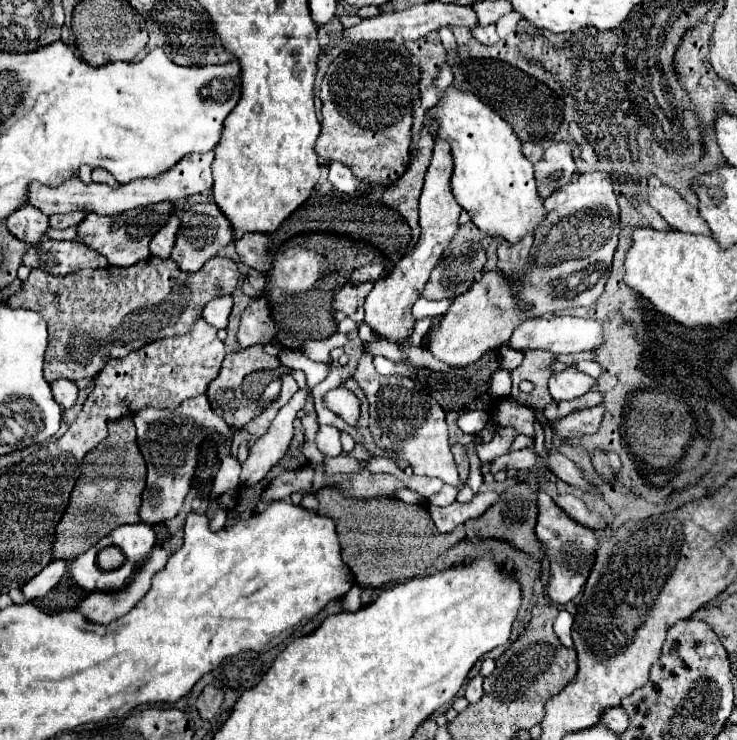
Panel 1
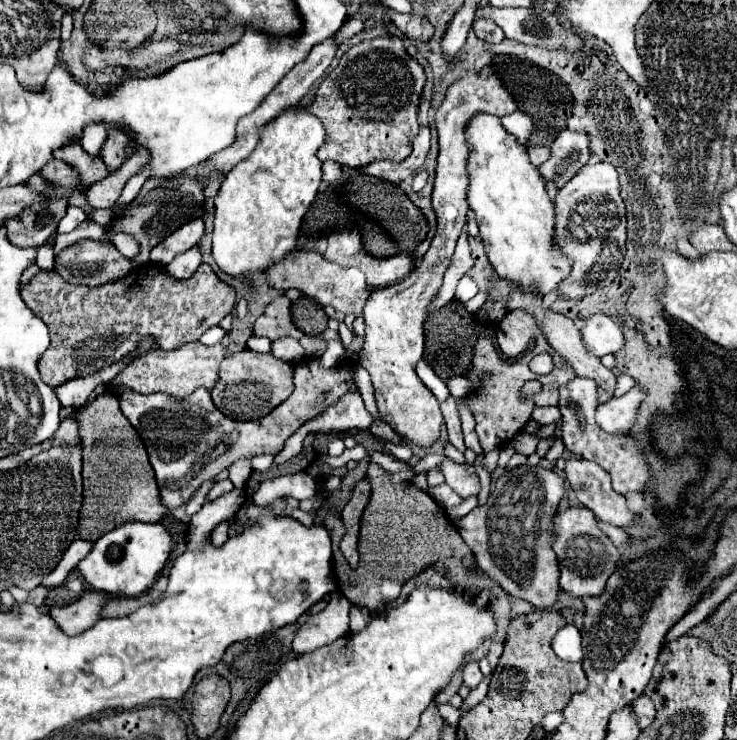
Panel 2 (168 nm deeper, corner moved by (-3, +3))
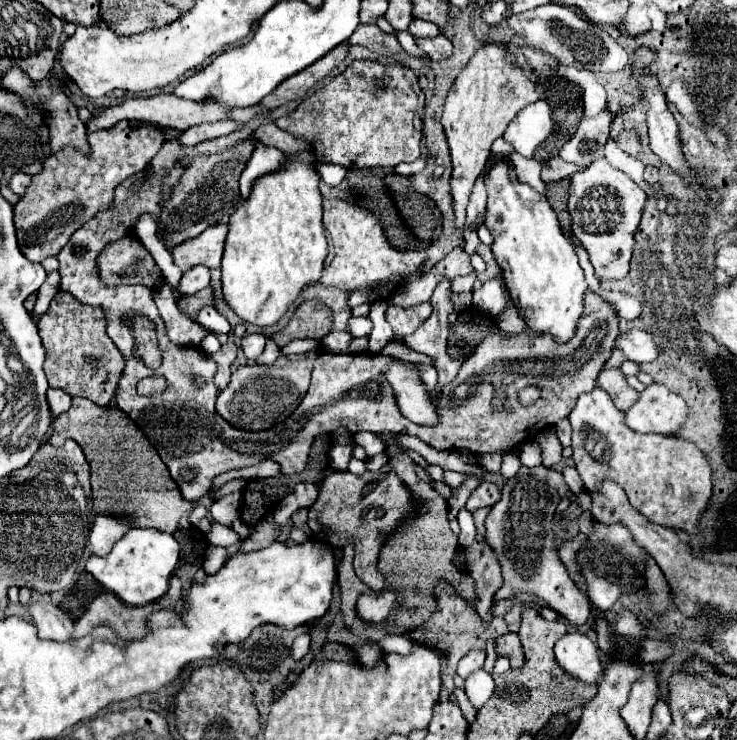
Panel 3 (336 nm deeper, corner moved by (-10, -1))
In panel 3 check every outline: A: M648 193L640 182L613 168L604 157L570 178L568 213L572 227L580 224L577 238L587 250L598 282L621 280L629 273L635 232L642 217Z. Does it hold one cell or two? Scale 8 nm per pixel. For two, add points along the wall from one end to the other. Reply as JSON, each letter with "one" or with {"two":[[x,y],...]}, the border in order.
{"A":"one"}

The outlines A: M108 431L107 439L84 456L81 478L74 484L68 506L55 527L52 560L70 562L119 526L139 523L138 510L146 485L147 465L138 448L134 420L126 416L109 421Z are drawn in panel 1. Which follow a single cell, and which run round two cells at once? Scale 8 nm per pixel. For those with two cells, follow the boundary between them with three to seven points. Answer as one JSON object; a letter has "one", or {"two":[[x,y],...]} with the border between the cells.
{"A":"one"}

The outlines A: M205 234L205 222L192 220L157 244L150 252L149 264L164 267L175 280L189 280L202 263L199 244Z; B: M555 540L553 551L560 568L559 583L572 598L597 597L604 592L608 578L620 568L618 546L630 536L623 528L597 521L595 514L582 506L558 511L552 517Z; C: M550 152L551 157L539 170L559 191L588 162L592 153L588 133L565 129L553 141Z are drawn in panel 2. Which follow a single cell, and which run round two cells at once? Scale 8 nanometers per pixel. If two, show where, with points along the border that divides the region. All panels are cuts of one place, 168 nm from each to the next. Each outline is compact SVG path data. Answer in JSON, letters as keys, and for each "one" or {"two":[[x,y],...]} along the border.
{"A":{"two":[[198,247],[193,246],[182,251],[163,266]]},"B":{"two":[[598,521],[598,527],[616,547]]},"C":"one"}

